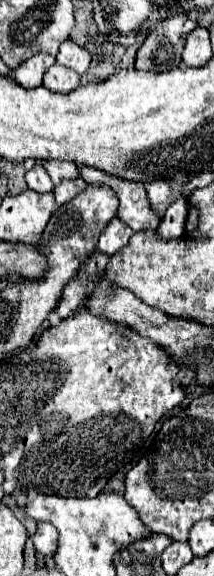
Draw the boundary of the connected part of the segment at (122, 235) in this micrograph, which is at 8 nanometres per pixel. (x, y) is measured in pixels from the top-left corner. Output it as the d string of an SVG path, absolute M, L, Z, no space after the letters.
M113 218L107 224L107 228L101 232L99 242L97 242L97 250L103 252L103 254L107 254L107 256L113 256L123 246L127 246L131 234L133 234L133 230L127 224L123 224L119 218Z

